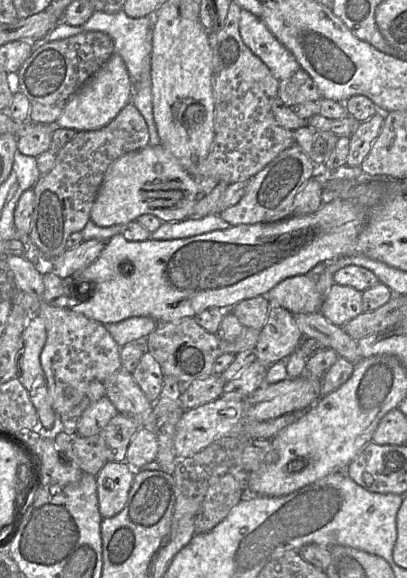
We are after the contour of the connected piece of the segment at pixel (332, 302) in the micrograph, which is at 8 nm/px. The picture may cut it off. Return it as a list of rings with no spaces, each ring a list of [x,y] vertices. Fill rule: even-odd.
[[[333,284],[323,298],[320,313],[342,327],[362,313],[362,293],[351,286]]]

